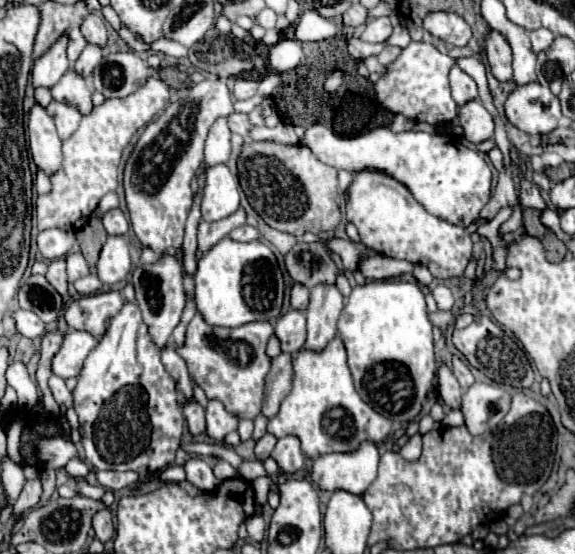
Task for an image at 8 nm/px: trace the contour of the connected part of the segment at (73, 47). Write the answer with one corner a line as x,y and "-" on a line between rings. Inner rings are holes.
74,26
68,36
70,36
70,42
68,42
68,60
70,60
70,64
74,64
88,42
86,42
86,38
82,36
82,32
80,32
78,26

